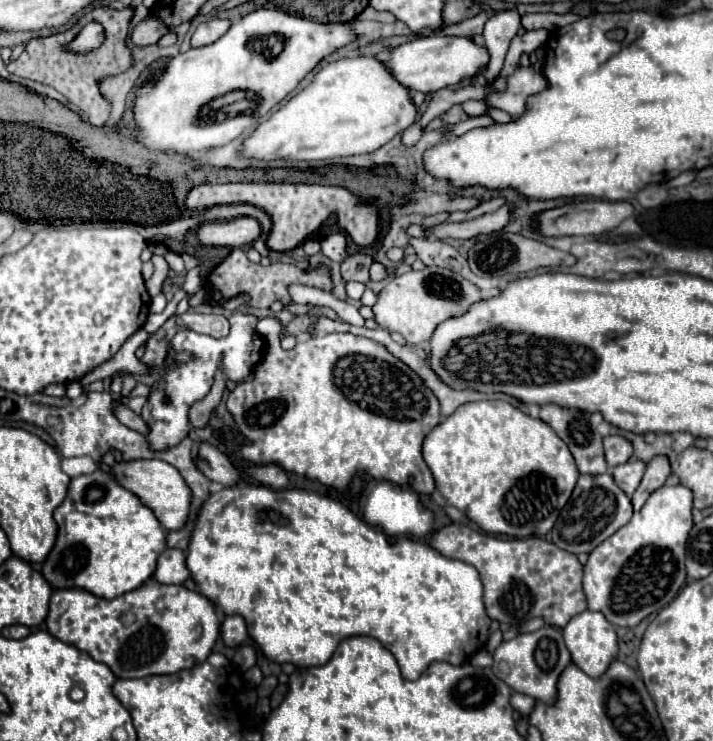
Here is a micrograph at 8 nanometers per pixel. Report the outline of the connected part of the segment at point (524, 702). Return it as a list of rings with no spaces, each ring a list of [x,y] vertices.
[[[513,693],[511,703],[513,703],[513,707],[515,707],[521,715],[525,715],[525,717],[529,717],[529,713],[531,713],[533,707],[535,707],[535,701],[533,701],[531,697],[527,697],[527,695],[519,695],[519,693]]]

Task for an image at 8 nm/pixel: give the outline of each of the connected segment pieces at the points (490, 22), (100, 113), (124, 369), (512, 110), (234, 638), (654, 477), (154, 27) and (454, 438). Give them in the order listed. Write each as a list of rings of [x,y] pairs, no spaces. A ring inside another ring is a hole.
[[[513,9],[499,11],[487,19],[483,29],[483,43],[489,51],[489,65],[487,65],[489,81],[493,81],[493,77],[501,71],[509,43],[515,37],[519,27],[521,27],[521,15]]]
[[[109,7],[93,9],[91,13],[83,15],[75,27],[71,27],[65,33],[57,33],[57,35],[41,37],[41,39],[31,39],[27,43],[25,51],[21,53],[21,57],[17,61],[11,61],[7,65],[7,71],[13,73],[13,75],[17,75],[17,77],[23,77],[23,79],[31,79],[31,81],[39,81],[39,83],[51,85],[53,89],[57,89],[59,93],[63,93],[73,105],[77,105],[87,115],[87,121],[91,125],[101,125],[109,117],[109,103],[99,95],[97,79],[105,77],[105,75],[117,75],[117,73],[125,71],[133,63],[131,51],[125,45],[127,27],[129,27],[131,17],[133,17],[133,9],[129,9],[129,7],[125,7],[121,11],[109,9]],[[89,21],[97,21],[97,23],[103,25],[105,41],[101,43],[101,47],[97,47],[91,53],[67,51],[67,43],[71,43],[71,39],[75,39],[75,35]]]
[[[143,328],[136,332],[137,333],[131,335],[131,337],[123,343],[123,347],[117,351],[115,357],[111,357],[107,363],[95,367],[91,373],[87,373],[87,375],[81,379],[83,387],[87,387],[87,385],[93,383],[93,381],[107,379],[107,377],[111,377],[111,375],[115,375],[115,373],[147,373],[145,365],[137,359],[135,352],[136,340],[147,340],[149,335]]]
[[[517,67],[509,79],[507,79],[507,87],[503,93],[491,91],[485,97],[485,103],[489,107],[497,107],[507,111],[511,117],[517,117],[523,113],[525,109],[525,99],[533,93],[539,93],[547,87],[545,79],[541,73],[537,73],[533,67]]]
[[[231,615],[225,619],[223,627],[221,627],[221,637],[225,641],[227,647],[237,647],[241,643],[245,643],[247,635],[247,625],[245,619],[241,615]]]
[[[655,457],[649,465],[647,465],[647,471],[641,479],[641,485],[637,487],[637,491],[633,493],[631,497],[631,503],[633,503],[633,509],[639,511],[643,507],[643,503],[647,501],[647,497],[659,489],[665,479],[671,475],[671,467],[669,467],[669,461],[665,457]]]
[[[147,17],[143,19],[135,31],[133,31],[133,43],[137,47],[147,47],[147,45],[155,45],[163,35],[167,33],[167,27],[157,21],[155,17]]]
[[[505,401],[465,403],[425,437],[421,451],[427,467],[435,477],[437,491],[449,505],[461,509],[483,531],[509,537],[549,533],[567,499],[571,497],[579,477],[573,455],[569,453],[567,445],[555,435],[555,431],[541,419],[533,419]]]

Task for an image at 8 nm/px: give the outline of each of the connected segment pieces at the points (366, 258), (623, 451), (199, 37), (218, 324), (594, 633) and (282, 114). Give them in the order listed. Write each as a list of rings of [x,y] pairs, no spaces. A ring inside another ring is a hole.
[[[351,255],[341,265],[341,275],[347,281],[369,281],[369,267],[373,259],[371,255]]]
[[[621,435],[605,437],[603,439],[603,447],[605,447],[605,459],[607,459],[609,467],[627,463],[631,459],[631,455],[633,455],[631,443],[625,437],[621,437]]]
[[[213,17],[213,19],[201,23],[191,37],[191,47],[203,47],[203,45],[215,43],[221,35],[227,33],[229,27],[231,27],[231,21],[229,19],[219,19],[219,17]]]
[[[181,313],[177,319],[183,319],[185,327],[205,333],[211,337],[225,337],[229,333],[229,321],[225,315],[215,315],[215,313]]]
[[[583,611],[575,615],[563,629],[563,637],[573,663],[591,677],[603,675],[617,659],[617,635],[603,613]]]
[[[363,55],[345,57],[323,67],[305,89],[301,89],[285,105],[281,105],[275,113],[271,113],[265,121],[261,121],[251,135],[243,137],[239,155],[249,159],[263,159],[263,161],[275,161],[275,159],[315,161],[315,159],[363,155],[391,141],[397,133],[413,125],[413,121],[415,121],[415,105],[411,103],[409,89],[397,83],[381,61]]]

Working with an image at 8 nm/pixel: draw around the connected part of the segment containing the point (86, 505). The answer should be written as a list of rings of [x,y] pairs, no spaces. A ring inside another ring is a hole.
[[[103,469],[71,479],[65,501],[55,509],[59,535],[43,563],[43,577],[53,589],[79,587],[103,599],[115,599],[153,577],[167,539],[155,513],[141,499],[119,485]]]

